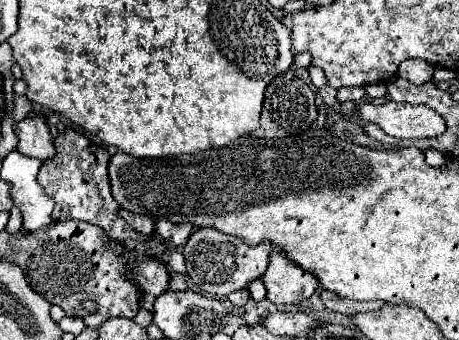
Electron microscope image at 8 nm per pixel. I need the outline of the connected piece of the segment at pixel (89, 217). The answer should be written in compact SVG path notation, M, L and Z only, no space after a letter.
M67 129L63 135L59 135L55 139L55 157L45 161L41 165L41 171L37 175L39 185L43 185L45 193L49 193L49 197L55 199L55 209L53 215L59 221L67 221L67 219L79 219L91 225L101 227L109 237L117 239L117 241L141 241L149 239L143 237L143 233L137 233L135 229L131 229L121 217L119 217L119 203L111 197L111 183L107 177L107 165L109 165L109 151L91 143L87 137L83 137L81 133Z

